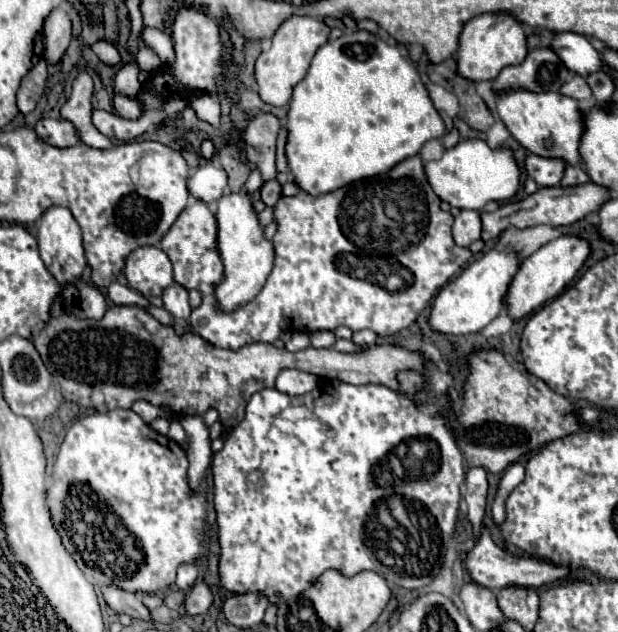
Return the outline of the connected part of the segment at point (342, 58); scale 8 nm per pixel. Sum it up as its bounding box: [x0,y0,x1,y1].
[287,31,445,195]

